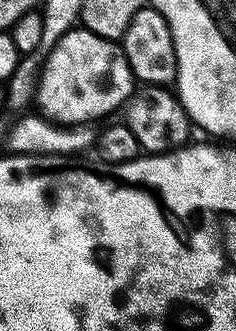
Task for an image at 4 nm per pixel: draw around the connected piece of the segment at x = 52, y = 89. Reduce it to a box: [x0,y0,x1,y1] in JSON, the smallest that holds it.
[34,26,134,124]

